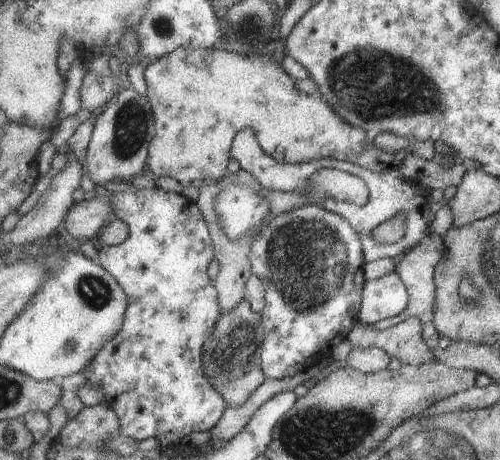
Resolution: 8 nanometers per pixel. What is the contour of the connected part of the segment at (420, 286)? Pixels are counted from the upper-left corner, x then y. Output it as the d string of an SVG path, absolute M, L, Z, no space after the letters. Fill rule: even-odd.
M431 231L424 239L417 244L417 247L411 248L411 250L401 257L401 260L397 264L396 272L401 276L407 286L410 293L410 302L407 309L397 317L387 318L383 321L372 324L373 329L386 330L393 326L399 325L401 322L415 318L419 319L423 323L423 337L427 345L435 351L439 349L438 339L440 334L434 324L434 305L435 299L437 299L437 286L435 285L435 273L438 263L442 261L443 254L446 253L446 243L444 239L436 233Z

